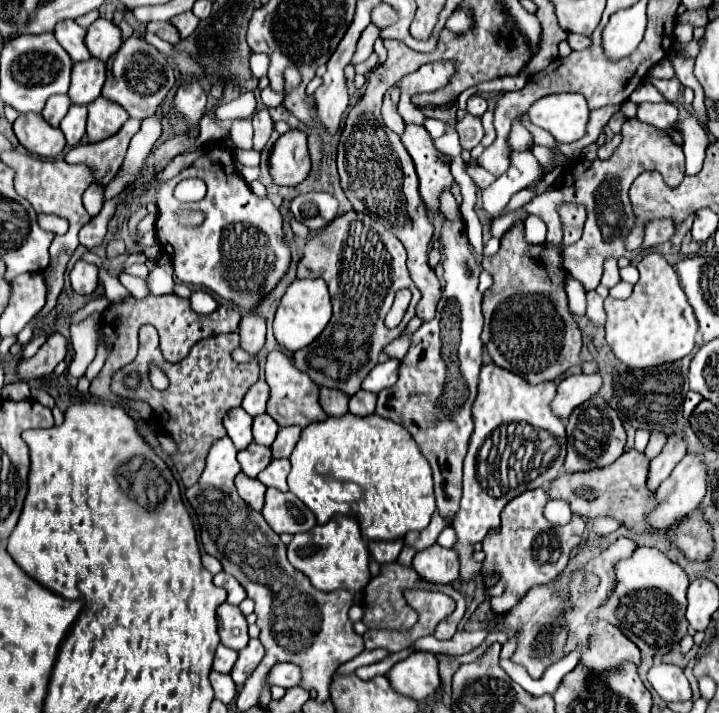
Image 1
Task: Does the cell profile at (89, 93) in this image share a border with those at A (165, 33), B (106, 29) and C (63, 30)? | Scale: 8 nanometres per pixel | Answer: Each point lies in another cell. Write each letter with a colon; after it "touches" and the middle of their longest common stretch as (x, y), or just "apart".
A: apart
B: touches (98, 58)
C: touches (82, 60)

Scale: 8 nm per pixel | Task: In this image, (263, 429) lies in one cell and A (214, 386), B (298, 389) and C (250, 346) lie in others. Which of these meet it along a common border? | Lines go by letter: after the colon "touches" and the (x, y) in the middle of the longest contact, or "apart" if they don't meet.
A: apart
B: touches (273, 419)
C: apart

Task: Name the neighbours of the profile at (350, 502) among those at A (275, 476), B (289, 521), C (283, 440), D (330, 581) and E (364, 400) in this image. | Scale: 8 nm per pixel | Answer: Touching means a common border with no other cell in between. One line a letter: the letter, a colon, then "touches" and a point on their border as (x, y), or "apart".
A: touches (288, 474)
B: touches (305, 505)
C: touches (296, 443)
D: touches (351, 517)
E: touches (360, 416)

